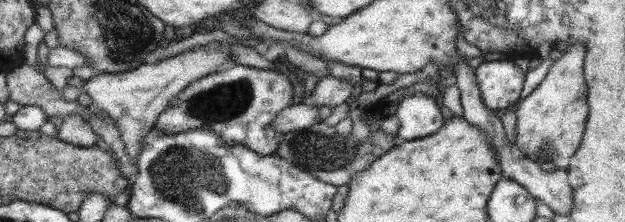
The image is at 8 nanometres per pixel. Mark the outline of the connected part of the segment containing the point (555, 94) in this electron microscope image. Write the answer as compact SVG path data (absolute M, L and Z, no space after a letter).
M584 43L568 45L565 51L554 56L542 82L518 103L514 144L533 162L540 153L544 153L542 159L552 163L556 170L572 169L570 161L578 149L588 118L587 85L583 71L586 51Z

